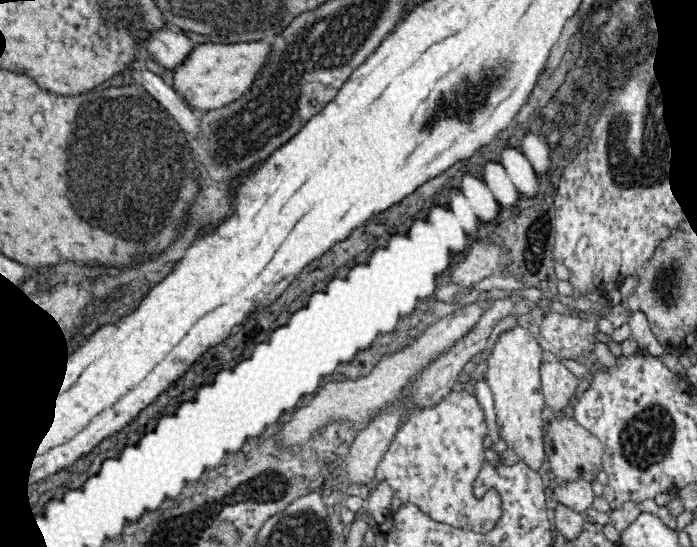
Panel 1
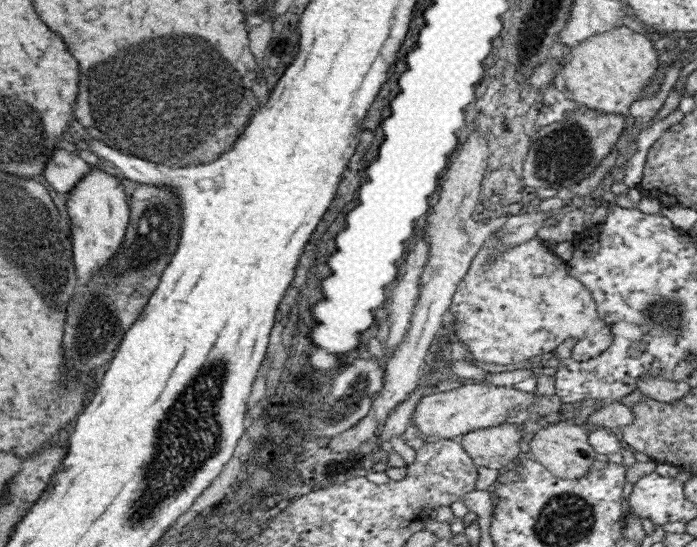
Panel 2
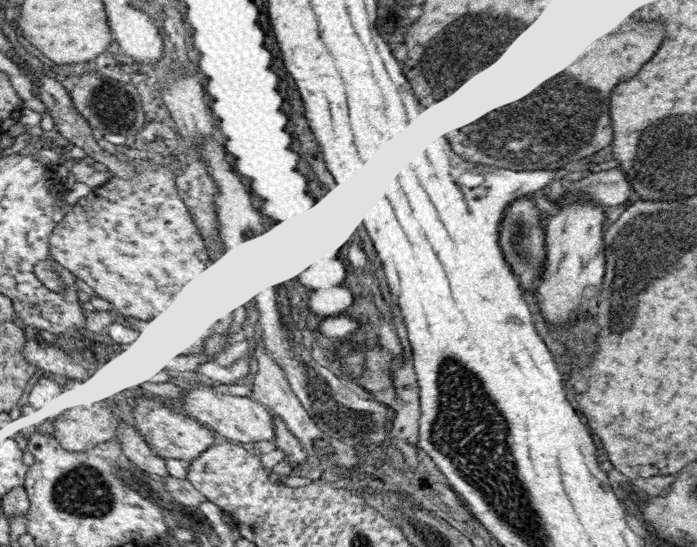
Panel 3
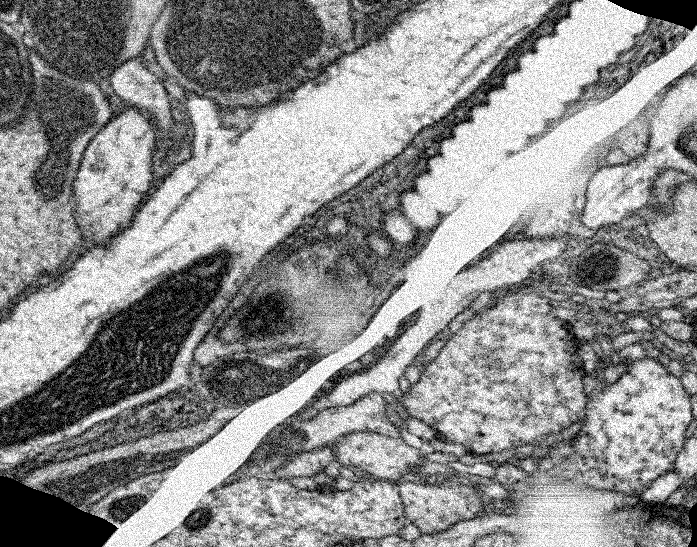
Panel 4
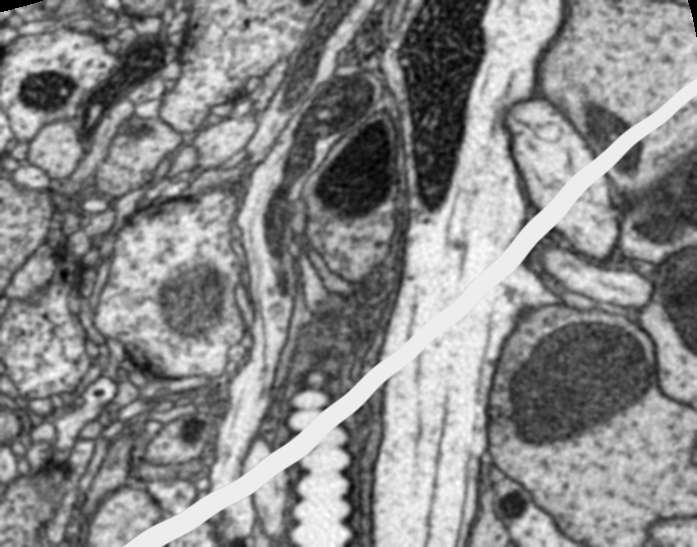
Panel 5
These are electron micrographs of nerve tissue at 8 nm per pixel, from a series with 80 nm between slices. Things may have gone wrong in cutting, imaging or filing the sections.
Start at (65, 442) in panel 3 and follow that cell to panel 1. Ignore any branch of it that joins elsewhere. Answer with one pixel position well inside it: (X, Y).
(573, 452)

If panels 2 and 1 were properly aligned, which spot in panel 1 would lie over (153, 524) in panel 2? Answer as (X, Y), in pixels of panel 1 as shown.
(541, 43)

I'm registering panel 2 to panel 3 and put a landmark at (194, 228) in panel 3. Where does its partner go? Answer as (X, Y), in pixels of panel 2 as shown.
(462, 276)

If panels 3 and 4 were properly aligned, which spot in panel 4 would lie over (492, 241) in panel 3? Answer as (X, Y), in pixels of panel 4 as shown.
(200, 158)

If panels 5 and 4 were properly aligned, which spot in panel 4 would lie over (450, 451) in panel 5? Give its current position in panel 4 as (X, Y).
(382, 74)

